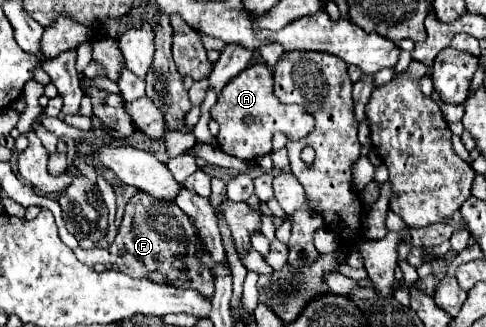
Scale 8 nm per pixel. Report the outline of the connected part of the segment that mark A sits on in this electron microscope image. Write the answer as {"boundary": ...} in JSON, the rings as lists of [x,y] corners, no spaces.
{"boundary":[[[256,63],[246,67],[228,83],[228,87],[222,89],[222,95],[212,107],[212,117],[220,123],[220,133],[216,139],[224,153],[252,161],[270,153],[274,133],[284,133],[288,139],[302,139],[314,129],[314,119],[310,119],[310,113],[306,113],[304,107],[280,103],[274,97],[272,87],[272,69],[264,63]]]}

